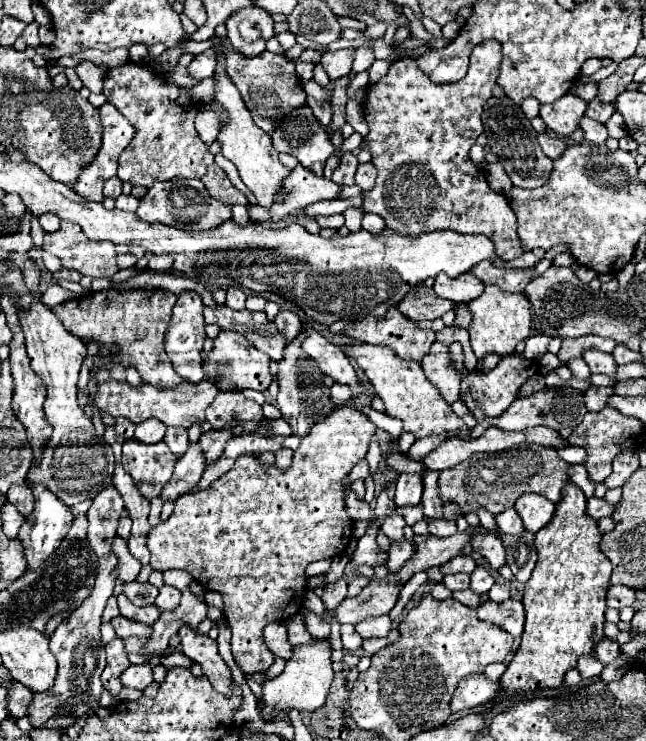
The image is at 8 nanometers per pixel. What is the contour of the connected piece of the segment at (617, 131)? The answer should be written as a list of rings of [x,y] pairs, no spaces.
[[[615,112],[609,120],[607,120],[607,130],[609,130],[609,136],[611,138],[623,138],[623,136],[627,136],[627,132],[625,132],[625,126],[623,126],[623,116],[619,114],[619,112]]]

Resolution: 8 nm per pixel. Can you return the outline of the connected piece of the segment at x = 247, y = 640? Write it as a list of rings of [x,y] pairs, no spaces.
[[[341,406],[341,408],[335,408],[329,416],[325,416],[321,422],[317,422],[311,432],[301,440],[301,446],[295,450],[295,456],[293,456],[293,464],[287,472],[281,472],[277,470],[275,466],[261,466],[257,462],[255,456],[251,454],[245,454],[245,456],[239,456],[237,462],[233,464],[233,468],[223,474],[221,478],[217,478],[209,490],[203,490],[203,492],[195,492],[195,494],[183,494],[179,500],[177,500],[177,506],[173,510],[173,514],[169,516],[169,520],[157,524],[155,528],[149,530],[147,534],[147,546],[149,546],[149,552],[151,552],[151,566],[155,570],[169,570],[169,568],[181,568],[181,570],[187,570],[197,582],[201,584],[209,584],[209,590],[213,592],[219,592],[223,596],[223,602],[225,602],[225,620],[229,622],[229,628],[233,632],[233,638],[231,638],[231,652],[239,664],[239,668],[245,672],[245,674],[253,674],[257,670],[267,670],[271,664],[273,664],[273,654],[267,650],[265,642],[263,642],[263,626],[269,624],[269,622],[281,622],[281,620],[287,620],[289,616],[293,616],[301,604],[303,604],[303,598],[305,598],[305,588],[307,588],[307,582],[305,582],[305,566],[309,562],[315,562],[315,560],[323,560],[323,558],[333,558],[341,552],[345,552],[349,540],[351,540],[351,518],[347,516],[345,512],[345,498],[343,498],[343,490],[341,490],[341,480],[347,476],[347,472],[355,466],[355,462],[363,460],[367,450],[369,450],[369,440],[375,436],[377,428],[375,424],[359,410],[355,408],[349,408],[349,406]]]

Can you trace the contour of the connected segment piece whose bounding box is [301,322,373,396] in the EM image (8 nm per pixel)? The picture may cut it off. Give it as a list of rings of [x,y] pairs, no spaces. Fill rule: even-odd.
[[[303,322],[301,334],[305,336],[303,340],[303,350],[309,354],[309,358],[313,358],[319,364],[319,370],[323,370],[323,374],[331,376],[335,382],[341,384],[349,384],[353,396],[359,394],[373,394],[365,388],[359,386],[357,382],[357,374],[355,374],[355,366],[353,362],[341,352],[339,346],[331,344],[317,328],[313,328],[311,324]]]

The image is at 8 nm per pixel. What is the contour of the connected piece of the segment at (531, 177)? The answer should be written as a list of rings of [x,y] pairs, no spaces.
[[[489,98],[483,110],[483,128],[487,134],[487,146],[493,154],[497,154],[505,172],[509,174],[513,186],[519,188],[537,188],[543,186],[551,174],[553,160],[547,158],[537,142],[537,134],[531,122],[525,118],[519,104],[511,102],[511,98]]]

